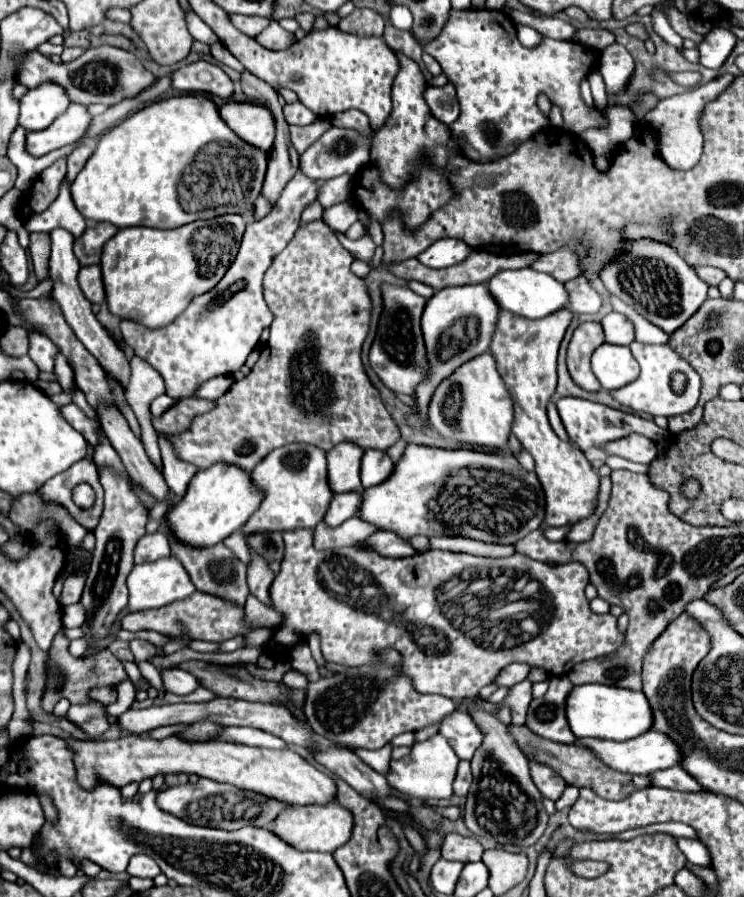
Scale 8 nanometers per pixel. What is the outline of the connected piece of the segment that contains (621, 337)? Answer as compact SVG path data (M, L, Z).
M609 312L603 320L601 326L605 330L605 340L609 344L621 344L621 346L629 346L635 340L635 326L633 322L619 314L619 312Z

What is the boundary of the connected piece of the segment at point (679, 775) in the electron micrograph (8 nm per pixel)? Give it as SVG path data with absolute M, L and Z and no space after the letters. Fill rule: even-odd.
M675 766L675 768L669 768L669 770L661 770L661 772L653 772L651 780L653 780L655 786L669 788L669 790L679 790L679 792L703 792L705 790L681 766Z

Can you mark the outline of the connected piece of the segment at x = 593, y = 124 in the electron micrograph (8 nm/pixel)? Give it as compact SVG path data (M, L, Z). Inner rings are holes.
M451 10L449 22L445 24L441 36L423 48L429 52L443 68L447 80L455 86L457 100L461 106L459 118L449 126L451 138L457 144L461 156L477 162L493 162L501 156L511 154L519 142L529 140L529 136L550 126L549 118L542 114L537 105L539 94L547 94L551 104L561 108L563 128L579 136L589 128L605 128L607 120L597 110L587 108L579 94L581 80L597 66L599 52L587 48L573 40L553 40L543 36L535 48L525 48L517 40L516 26L511 18L499 10Z

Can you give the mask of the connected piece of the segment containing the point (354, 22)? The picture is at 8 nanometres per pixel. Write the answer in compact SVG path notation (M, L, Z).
M355 8L339 22L343 32L357 32L357 36L383 36L383 26L383 18L369 8Z

